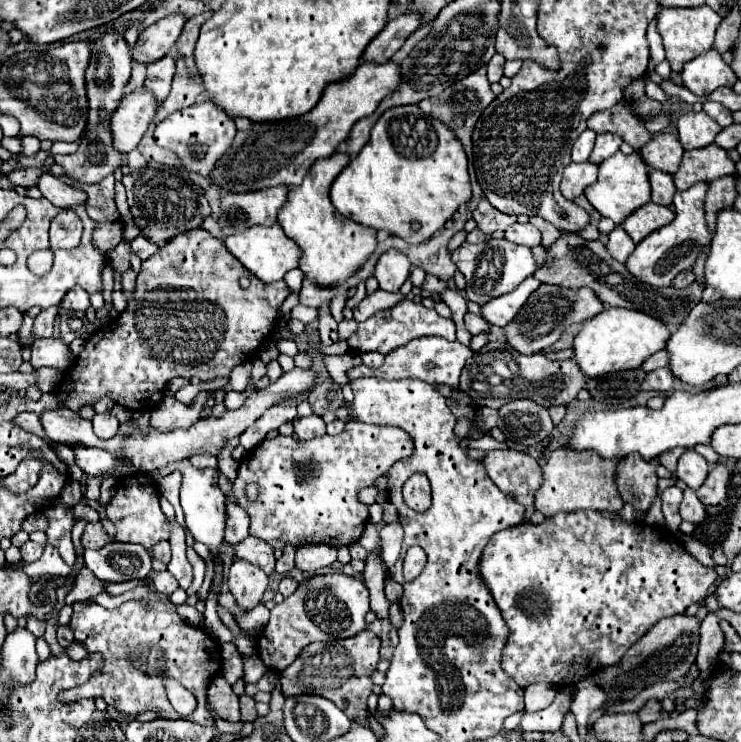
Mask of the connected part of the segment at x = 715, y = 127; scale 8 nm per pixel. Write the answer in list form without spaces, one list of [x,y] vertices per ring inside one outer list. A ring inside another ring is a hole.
[[[687,112],[677,120],[679,142],[685,150],[705,148],[721,132],[721,126],[703,112]]]

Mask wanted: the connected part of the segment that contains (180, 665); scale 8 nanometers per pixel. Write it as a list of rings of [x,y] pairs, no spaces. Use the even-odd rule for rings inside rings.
[[[137,600],[123,602],[119,608],[107,610],[95,602],[75,602],[73,616],[69,626],[75,632],[75,640],[83,642],[89,652],[101,652],[105,666],[101,672],[95,672],[87,684],[79,686],[79,698],[97,698],[101,696],[107,704],[115,706],[121,714],[133,718],[143,712],[155,712],[161,718],[179,720],[179,716],[163,684],[163,678],[173,678],[197,698],[197,708],[185,720],[215,726],[215,718],[205,708],[205,690],[209,688],[213,676],[221,670],[219,646],[207,630],[185,624],[167,602],[147,606]]]

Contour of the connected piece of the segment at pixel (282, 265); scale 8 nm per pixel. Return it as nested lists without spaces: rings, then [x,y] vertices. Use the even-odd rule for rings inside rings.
[[[273,224],[273,226],[251,226],[247,228],[245,232],[239,232],[235,236],[227,236],[225,240],[225,246],[227,250],[251,272],[255,274],[259,280],[263,280],[265,284],[271,284],[271,282],[279,282],[283,280],[285,272],[293,270],[295,266],[299,266],[299,246],[289,240],[285,236],[285,232],[281,230],[279,224]]]

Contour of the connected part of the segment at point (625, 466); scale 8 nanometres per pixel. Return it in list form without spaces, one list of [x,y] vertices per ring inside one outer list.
[[[639,454],[635,456],[627,456],[619,462],[617,466],[617,476],[615,476],[615,484],[619,490],[619,496],[623,498],[623,502],[631,504],[637,512],[647,512],[657,496],[657,474],[655,474],[655,462],[645,462]]]

